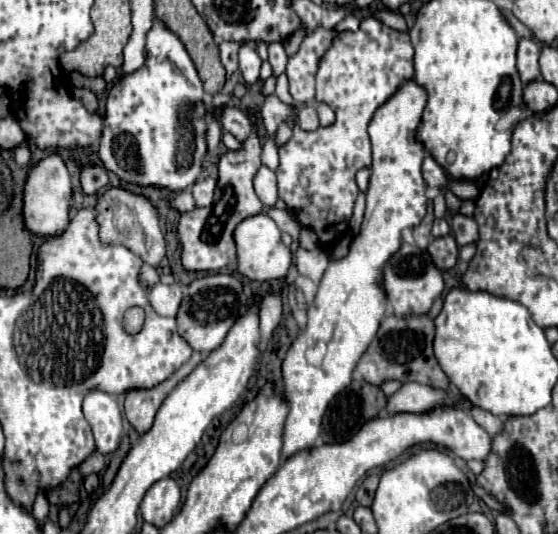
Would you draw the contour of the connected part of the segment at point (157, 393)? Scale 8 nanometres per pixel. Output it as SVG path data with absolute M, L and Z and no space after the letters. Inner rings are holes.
M193 353L193 357L173 377L169 377L169 381L163 381L161 385L157 385L153 389L133 389L133 391L127 393L125 417L139 435L143 435L143 433L147 433L151 429L153 419L155 419L161 403L169 395L169 391L179 381L183 381L203 361L203 357L205 357L203 353Z

